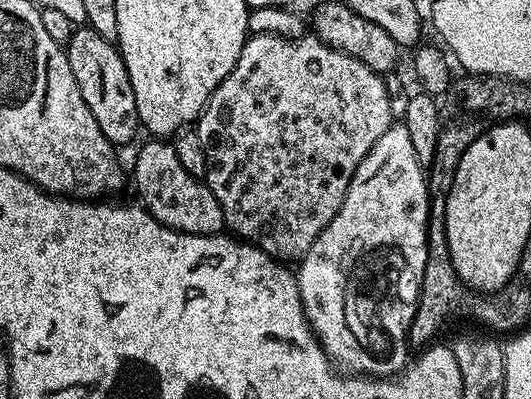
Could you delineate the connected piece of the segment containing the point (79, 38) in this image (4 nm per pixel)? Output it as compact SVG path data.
M81 25L69 38L67 54L71 73L75 73L75 85L79 85L79 93L83 93L87 109L91 109L91 117L95 117L99 129L103 129L103 137L107 137L107 141L114 145L131 142L139 132L141 122L139 109L135 109L135 89L131 89L120 51L95 28Z

